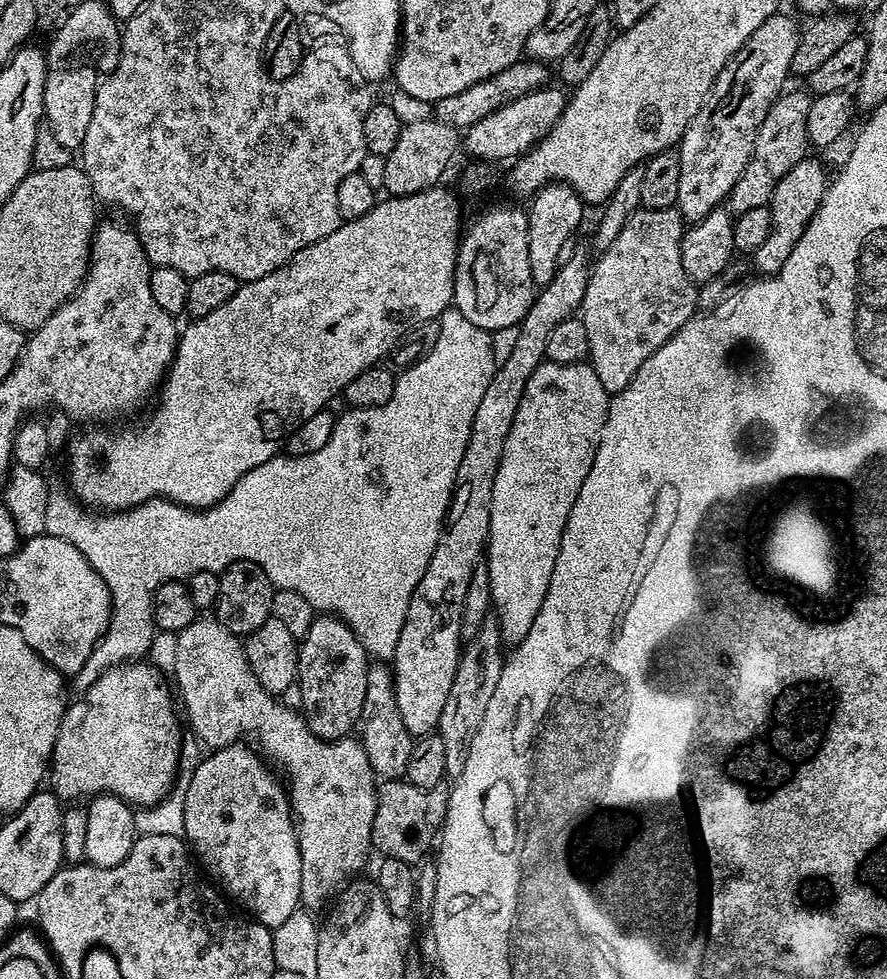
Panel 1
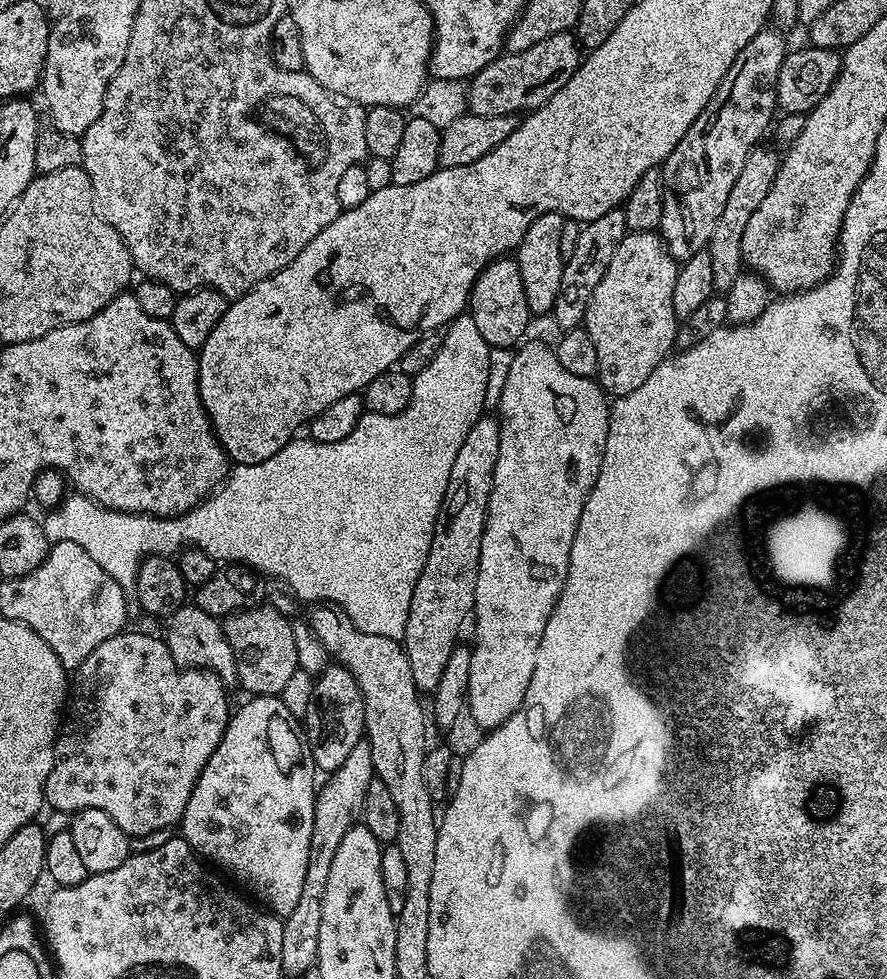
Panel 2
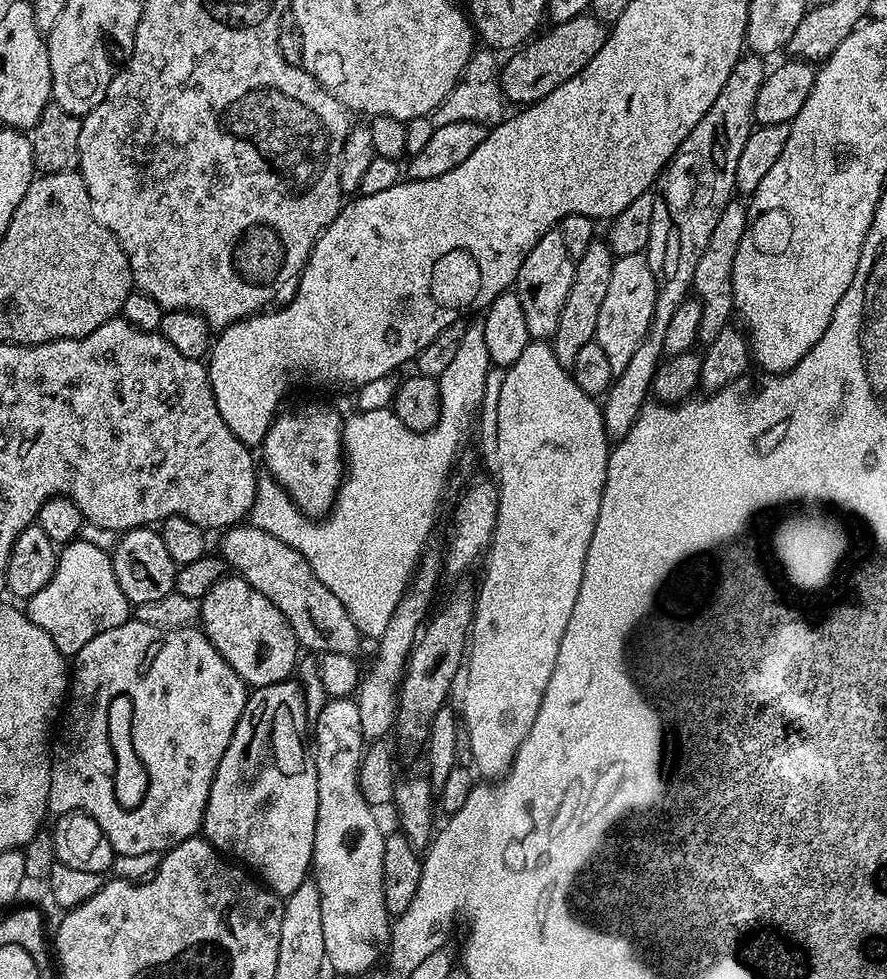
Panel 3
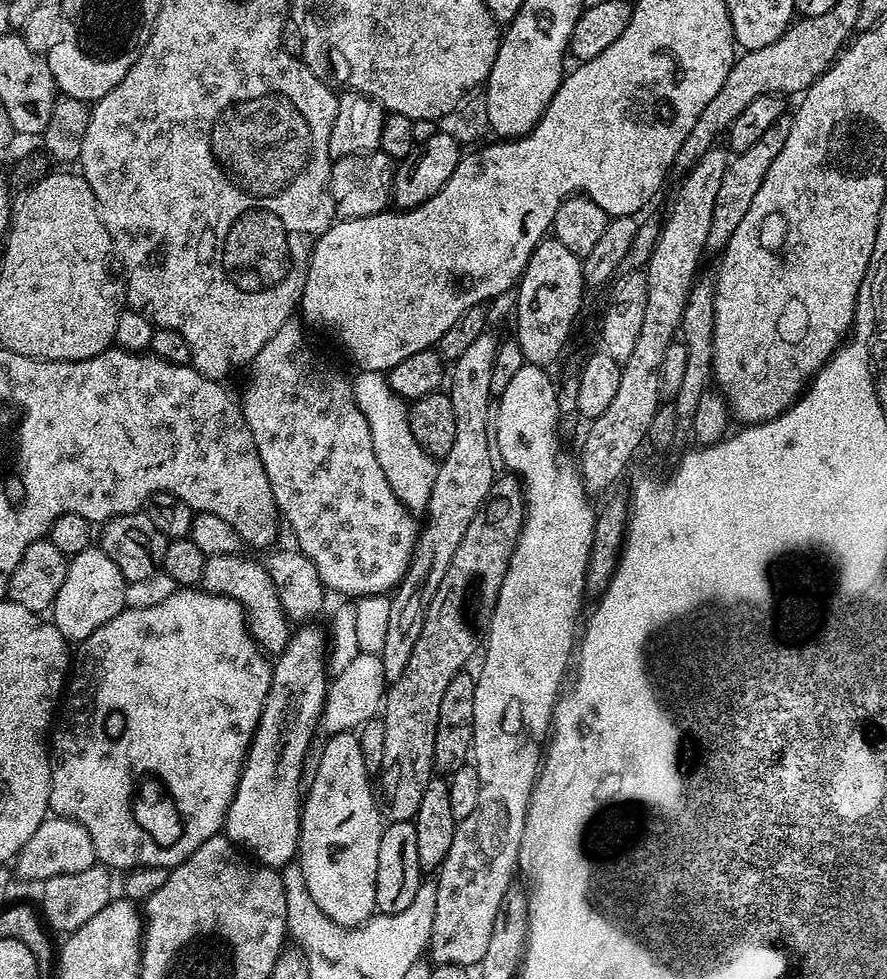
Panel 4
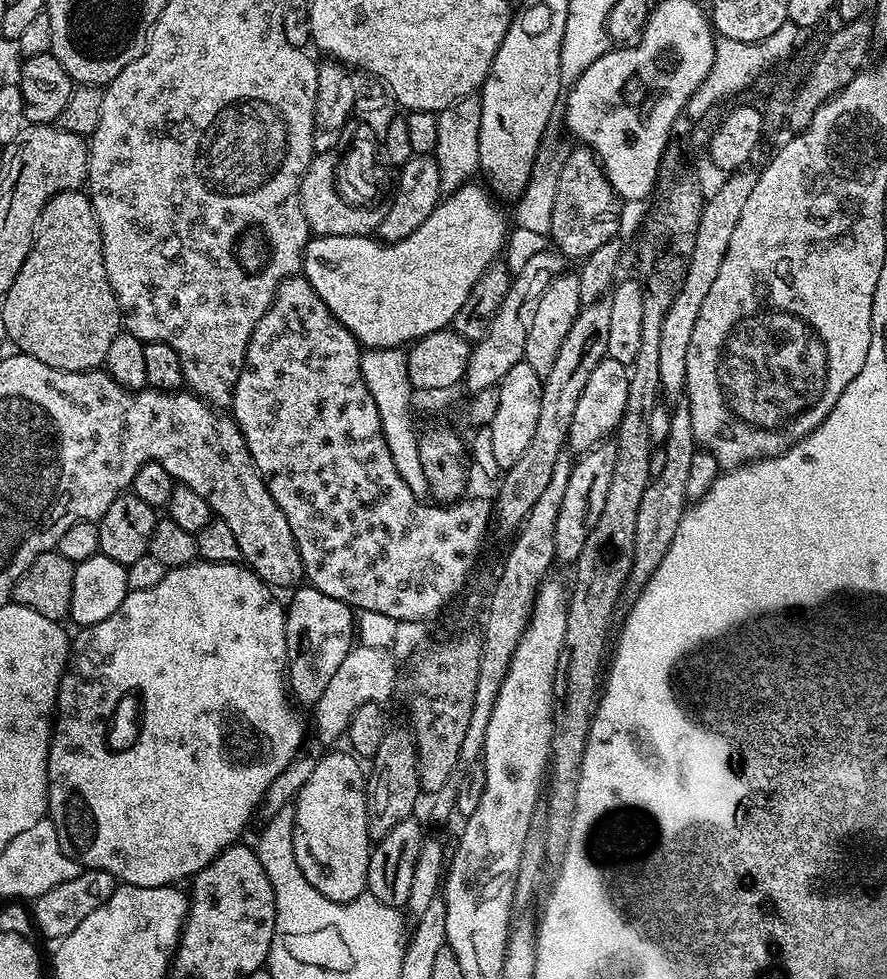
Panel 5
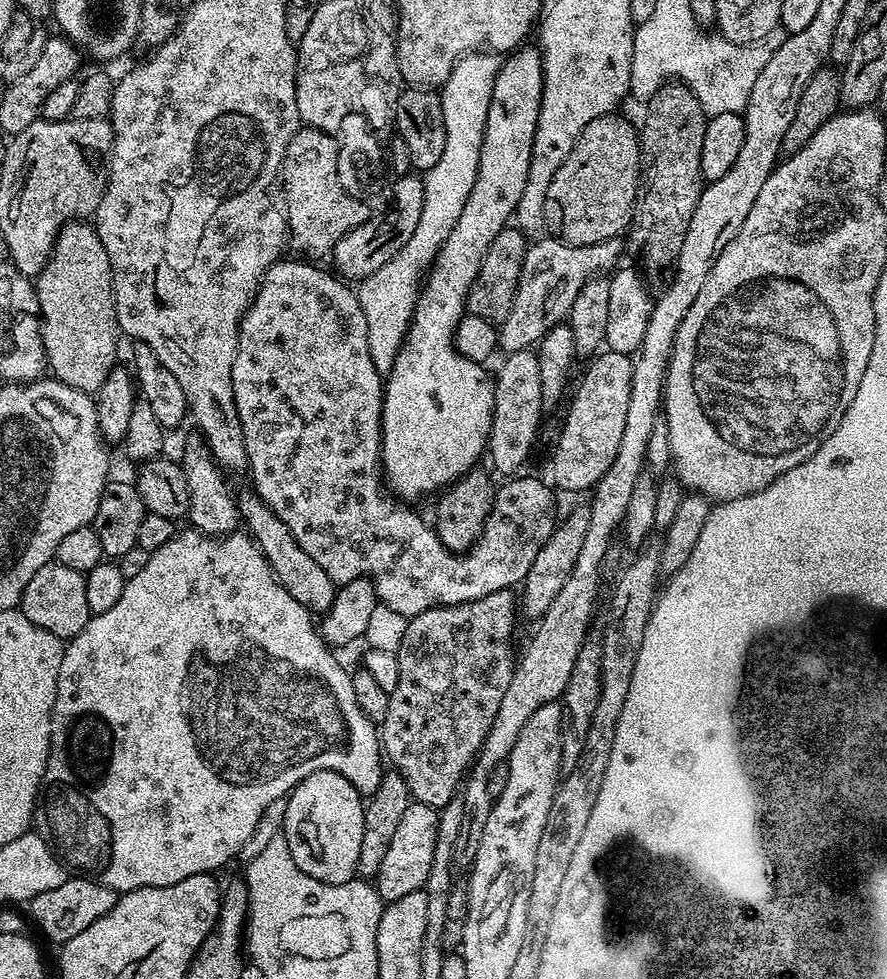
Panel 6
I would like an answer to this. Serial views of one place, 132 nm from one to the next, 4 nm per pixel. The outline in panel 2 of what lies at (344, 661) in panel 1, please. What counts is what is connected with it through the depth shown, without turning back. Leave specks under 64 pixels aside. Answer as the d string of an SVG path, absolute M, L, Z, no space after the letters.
M339 666L325 668L315 677L314 684L316 689L312 692L312 705L308 708L308 720L303 721L303 726L317 769L321 773L330 774L342 766L350 750L354 750L354 746L365 739L364 699L350 670Z

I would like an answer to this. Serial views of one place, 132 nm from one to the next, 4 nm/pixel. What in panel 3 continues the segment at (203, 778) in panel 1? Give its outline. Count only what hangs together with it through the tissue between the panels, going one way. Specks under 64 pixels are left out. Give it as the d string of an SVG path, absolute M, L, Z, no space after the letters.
M289 678L274 686L257 688L249 695L244 713L230 738L230 746L226 746L226 754L212 779L202 825L204 839L212 843L217 852L237 856L232 858L251 869L281 898L294 894L294 890L309 879L314 826L318 822L318 774L309 760L310 716L308 720L304 692L294 681Z

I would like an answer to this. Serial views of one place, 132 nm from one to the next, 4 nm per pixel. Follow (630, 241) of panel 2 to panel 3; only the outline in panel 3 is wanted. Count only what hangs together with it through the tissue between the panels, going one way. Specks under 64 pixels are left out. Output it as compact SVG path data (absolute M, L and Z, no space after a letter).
M639 252L619 257L614 266L614 274L610 274L610 286L606 289L606 299L602 301L602 311L598 314L598 330L594 341L602 346L612 373L619 374L626 370L634 350L638 350L642 338L646 338L654 318L655 301L656 283L647 255Z

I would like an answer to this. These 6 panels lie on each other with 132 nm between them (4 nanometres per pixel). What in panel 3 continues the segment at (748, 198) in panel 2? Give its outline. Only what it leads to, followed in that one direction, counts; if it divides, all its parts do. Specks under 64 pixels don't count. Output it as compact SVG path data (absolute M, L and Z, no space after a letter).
M739 199L729 200L728 205L722 210L718 222L714 225L714 230L710 230L710 242L706 242L706 250L702 250L702 258L698 258L698 266L694 269L691 291L695 299L701 304L701 326L699 333L699 343L708 345L722 334L722 330L729 327L734 316L734 305L732 303L732 275L734 274L734 257L738 255L738 242L742 242L742 234L748 225L748 210L743 203L739 204Z

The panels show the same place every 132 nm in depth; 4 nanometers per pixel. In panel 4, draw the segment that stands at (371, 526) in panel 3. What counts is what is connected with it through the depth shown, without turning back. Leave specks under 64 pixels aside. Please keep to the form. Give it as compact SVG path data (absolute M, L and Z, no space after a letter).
M357 371L352 380L352 393L358 402L358 410L370 426L370 438L374 442L374 454L382 465L382 474L390 482L390 490L407 506L408 511L420 514L430 502L430 490L434 490L437 461L418 446L414 434L410 434L408 425L408 404L400 399L394 390L390 390L387 375L383 372Z

